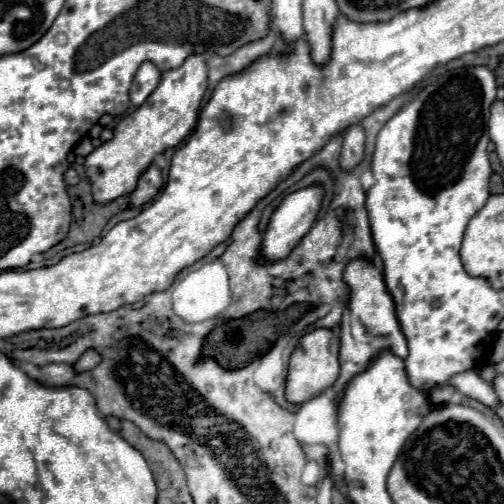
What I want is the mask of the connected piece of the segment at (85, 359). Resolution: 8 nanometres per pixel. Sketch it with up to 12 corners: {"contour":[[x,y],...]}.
{"contour":[[86,351],[76,363],[74,371],[84,373],[96,367],[100,355]]}

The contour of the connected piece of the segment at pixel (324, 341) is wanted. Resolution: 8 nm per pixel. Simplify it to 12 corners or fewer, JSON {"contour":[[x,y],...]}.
{"contour":[[332,329],[300,339],[286,401],[306,403],[336,383],[340,341]]}

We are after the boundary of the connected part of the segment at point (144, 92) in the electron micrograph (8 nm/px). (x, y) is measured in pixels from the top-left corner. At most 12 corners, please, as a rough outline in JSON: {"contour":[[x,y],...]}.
{"contour":[[142,63],[132,87],[132,105],[140,107],[156,89],[160,71]]}

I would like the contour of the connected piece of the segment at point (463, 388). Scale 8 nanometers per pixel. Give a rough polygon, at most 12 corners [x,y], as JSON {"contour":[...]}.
{"contour":[[476,371],[448,381],[462,395],[498,405],[496,393]]}

